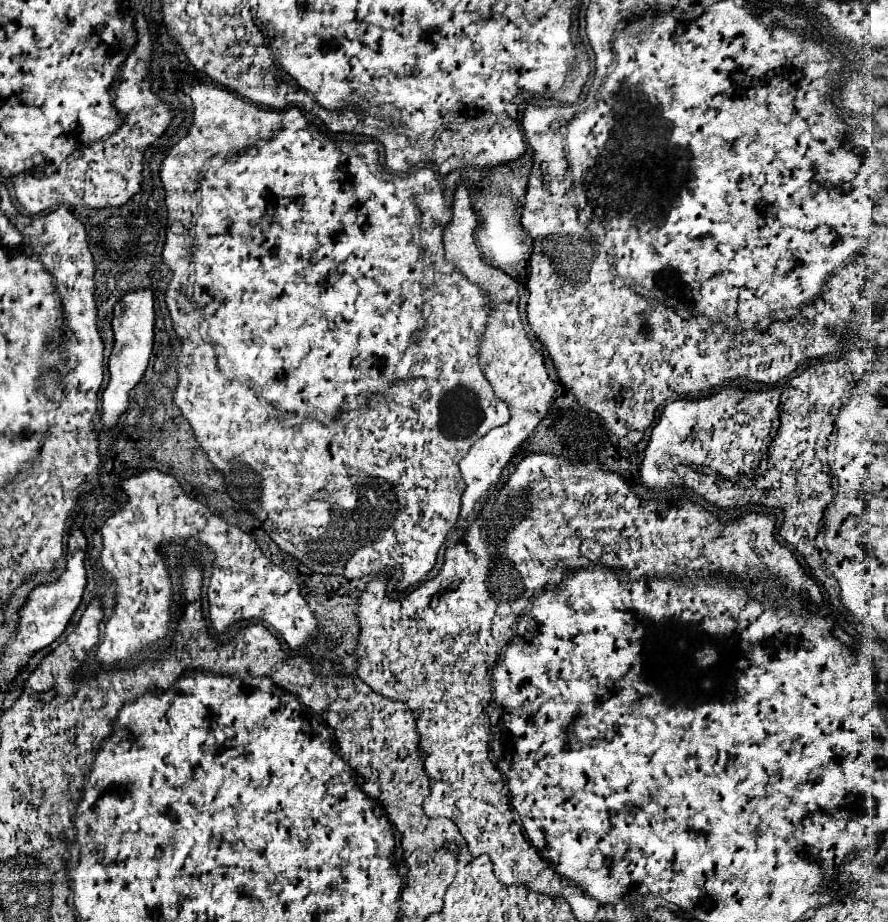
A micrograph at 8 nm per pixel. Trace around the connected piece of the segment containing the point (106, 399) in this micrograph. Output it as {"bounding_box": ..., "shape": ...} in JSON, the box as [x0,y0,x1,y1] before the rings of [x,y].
{"bounding_box":[101,287,155,429],"shape":[[[153,287],[129,291],[123,295],[113,311],[113,333],[115,333],[115,345],[109,355],[109,383],[101,395],[103,409],[101,409],[101,423],[105,429],[111,429],[117,425],[123,411],[129,407],[129,391],[141,381],[153,347],[153,323],[155,323],[155,311],[153,311]]]}

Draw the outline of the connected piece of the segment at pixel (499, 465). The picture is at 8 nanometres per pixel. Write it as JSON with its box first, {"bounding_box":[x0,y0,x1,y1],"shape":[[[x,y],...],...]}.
{"bounding_box":[443,187,555,525],"shape":[[[459,187],[455,193],[455,201],[453,201],[453,217],[443,235],[445,261],[451,263],[459,273],[463,273],[471,283],[475,283],[483,293],[487,293],[491,297],[487,325],[485,325],[483,337],[479,341],[479,363],[481,363],[483,375],[491,383],[495,395],[507,403],[507,407],[511,411],[511,419],[505,425],[495,427],[485,437],[481,437],[469,449],[469,453],[459,461],[459,469],[467,483],[467,489],[463,493],[461,515],[459,515],[457,525],[461,525],[465,521],[465,517],[473,511],[473,505],[479,501],[479,497],[487,495],[487,491],[499,481],[501,469],[509,463],[517,445],[521,445],[535,431],[535,427],[541,423],[541,419],[547,415],[553,393],[555,393],[555,383],[547,375],[543,355],[533,347],[531,339],[527,337],[527,331],[525,331],[519,311],[517,311],[519,285],[505,271],[483,263],[481,253],[473,239],[475,227],[477,227],[477,215],[471,209],[469,191],[465,187]]]}

